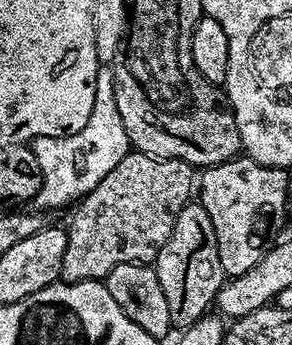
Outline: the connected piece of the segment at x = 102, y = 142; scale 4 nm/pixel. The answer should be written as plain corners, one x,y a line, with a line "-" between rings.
100,69
97,76
97,92
93,100
93,112
89,112
89,124
81,128
81,132
67,134
64,138
37,138
33,143
35,159
43,174
43,186
33,199
33,206
39,212
52,212
62,206
70,207
78,203
132,149
129,136
125,132
125,124
121,124
121,112
117,112
115,99
115,76
110,69

